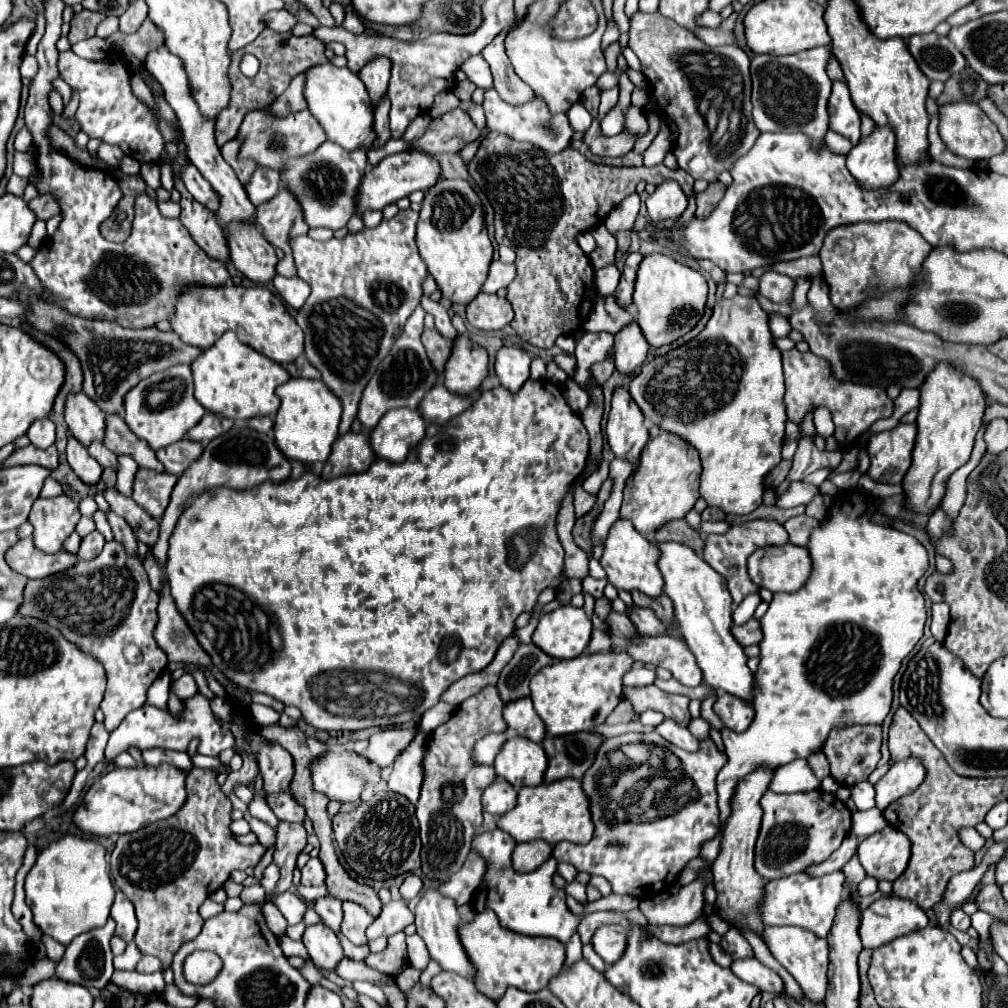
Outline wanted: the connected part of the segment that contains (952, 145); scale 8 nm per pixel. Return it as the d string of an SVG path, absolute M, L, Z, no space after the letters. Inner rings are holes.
M956 102L940 106L940 138L948 146L950 152L968 160L988 160L1004 150L1004 140L996 128L996 124L980 110L978 104L970 102Z

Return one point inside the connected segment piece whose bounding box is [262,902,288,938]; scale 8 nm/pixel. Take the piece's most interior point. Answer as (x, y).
(276, 922)

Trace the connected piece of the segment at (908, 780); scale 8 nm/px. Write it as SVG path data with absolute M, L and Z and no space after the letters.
M916 758L894 764L876 784L876 808L886 810L892 802L912 794L924 780L924 766Z

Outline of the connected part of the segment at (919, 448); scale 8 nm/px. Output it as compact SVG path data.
M936 366L936 370L928 374L928 382L920 386L920 406L916 418L918 434L912 454L912 466L902 482L910 508L918 512L938 508L946 492L946 480L970 458L974 436L980 430L984 410L986 398L980 386L976 386L976 378L956 374L956 370L948 370L948 366Z

